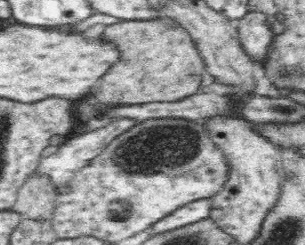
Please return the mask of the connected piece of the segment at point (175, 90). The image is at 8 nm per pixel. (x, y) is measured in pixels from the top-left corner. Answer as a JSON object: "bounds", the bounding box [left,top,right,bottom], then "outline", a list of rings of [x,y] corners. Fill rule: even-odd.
{"bounds":[73,17,204,133],"outline":[[[159,17],[148,22],[122,20],[121,23],[105,25],[101,41],[117,47],[119,61],[99,77],[97,91],[73,103],[75,125],[81,133],[89,129],[91,121],[103,121],[105,109],[115,109],[119,105],[172,103],[202,90],[204,62],[189,35],[171,18]]]}

